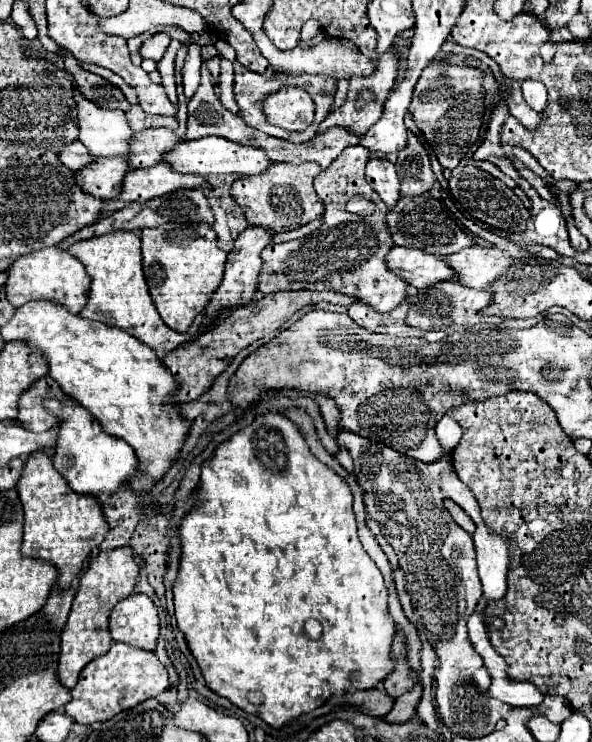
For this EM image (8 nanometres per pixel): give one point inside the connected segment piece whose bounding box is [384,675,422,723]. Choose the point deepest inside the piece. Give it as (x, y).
(403, 709)

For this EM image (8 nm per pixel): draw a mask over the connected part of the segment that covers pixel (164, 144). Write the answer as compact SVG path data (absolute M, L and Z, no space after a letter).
M168 127L144 129L134 135L134 149L128 155L130 165L134 165L134 169L156 165L178 143L182 143L182 139L176 135L174 129Z

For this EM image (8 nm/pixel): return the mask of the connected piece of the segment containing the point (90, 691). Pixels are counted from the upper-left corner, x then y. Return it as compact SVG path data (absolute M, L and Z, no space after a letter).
M114 641L108 653L92 659L82 669L78 683L72 689L72 701L64 707L64 713L68 713L80 725L108 721L116 713L130 709L144 699L156 697L158 693L168 689L168 685L168 671L158 661L154 651Z

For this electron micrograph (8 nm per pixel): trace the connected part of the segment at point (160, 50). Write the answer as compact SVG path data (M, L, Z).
M154 35L147 39L140 48L140 56L142 59L152 59L158 62L164 55L164 51L170 45L170 37L168 35Z

